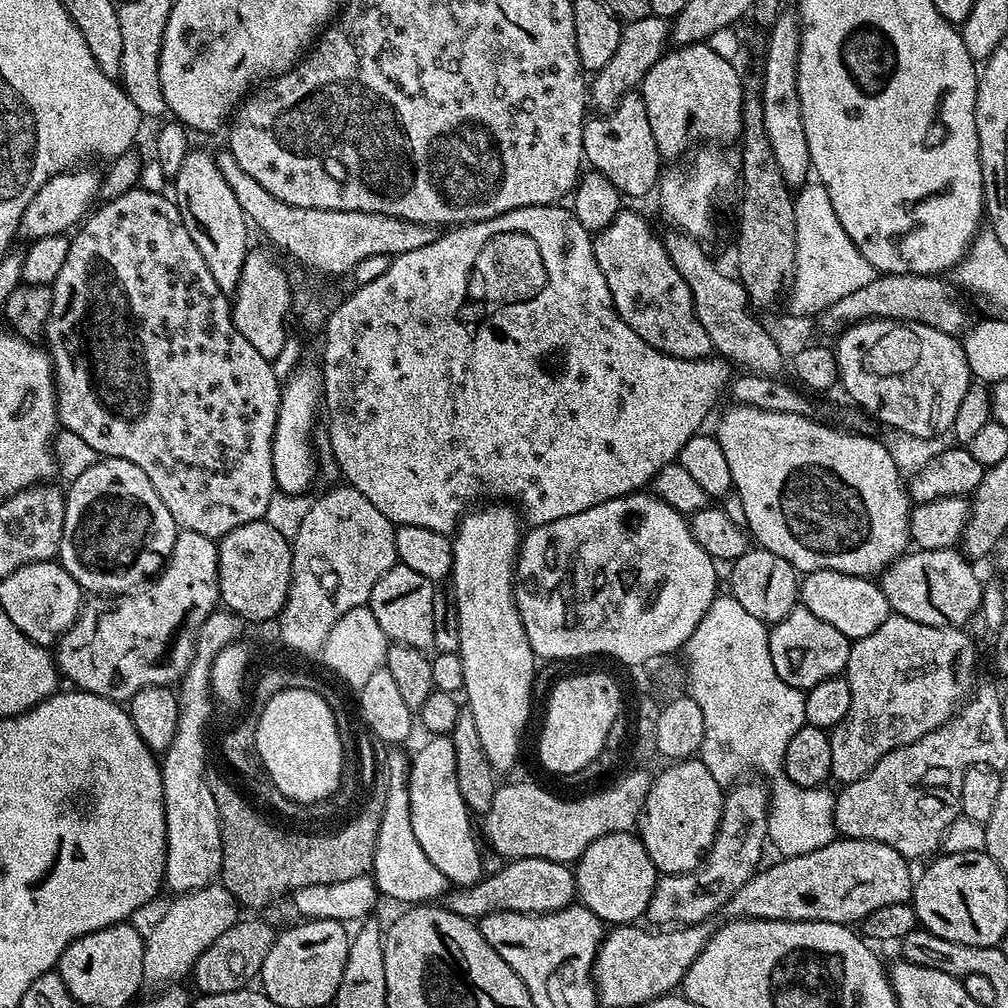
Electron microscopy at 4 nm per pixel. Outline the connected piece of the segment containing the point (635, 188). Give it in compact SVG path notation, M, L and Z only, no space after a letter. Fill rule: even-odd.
M639 91L624 95L607 114L596 114L585 119L582 146L584 159L595 171L601 172L620 191L621 197L648 196L657 191L662 171L662 157L650 130L646 102Z

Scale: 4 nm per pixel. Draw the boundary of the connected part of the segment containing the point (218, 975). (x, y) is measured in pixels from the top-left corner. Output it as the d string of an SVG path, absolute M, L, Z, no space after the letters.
M237 919L226 934L218 934L214 942L192 965L190 980L196 983L196 992L210 994L226 994L239 988L249 987L259 977L262 962L266 962L266 954L270 954L270 946L274 946L278 932L264 920Z

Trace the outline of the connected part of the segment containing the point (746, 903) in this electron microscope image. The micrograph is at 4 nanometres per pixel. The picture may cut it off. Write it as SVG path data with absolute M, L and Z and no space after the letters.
M835 838L821 849L777 861L768 869L765 867L755 872L746 886L724 904L722 912L728 920L813 920L852 926L881 906L894 906L894 902L906 904L912 899L914 872L908 869L911 868L910 862L898 854L894 846L886 846L877 840Z

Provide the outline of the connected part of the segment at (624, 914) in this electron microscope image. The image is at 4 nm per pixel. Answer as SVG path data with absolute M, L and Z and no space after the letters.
M615 832L614 834L606 834L602 838L598 838L594 842L590 842L590 846L586 846L586 850L580 855L579 860L575 861L574 871L576 873L576 894L579 903L583 904L585 908L588 908L598 919L604 921L608 926L619 926L621 924L631 924L639 921L639 916L643 917L648 911L648 903L650 898L654 894L654 886L658 879L658 873L654 862L650 862L650 854L646 854L646 846L640 841L639 835L632 832Z

